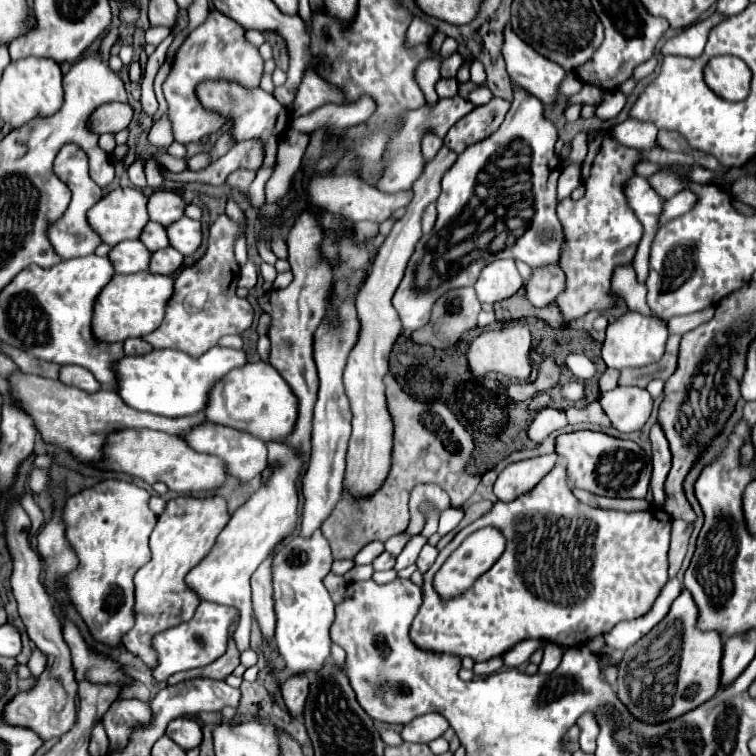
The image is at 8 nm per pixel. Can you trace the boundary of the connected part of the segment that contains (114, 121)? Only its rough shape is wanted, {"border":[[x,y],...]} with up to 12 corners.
{"border":[[106,103],[90,117],[96,133],[128,129],[134,109],[128,103]]}

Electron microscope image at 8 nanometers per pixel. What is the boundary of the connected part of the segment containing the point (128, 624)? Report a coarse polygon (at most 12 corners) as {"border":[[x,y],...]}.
{"border":[[106,479],[66,501],[66,577],[94,639],[134,625],[150,493]]}

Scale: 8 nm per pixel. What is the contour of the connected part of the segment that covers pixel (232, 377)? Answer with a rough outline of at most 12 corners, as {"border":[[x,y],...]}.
{"border":[[270,363],[214,385],[204,413],[284,443],[298,399]]}

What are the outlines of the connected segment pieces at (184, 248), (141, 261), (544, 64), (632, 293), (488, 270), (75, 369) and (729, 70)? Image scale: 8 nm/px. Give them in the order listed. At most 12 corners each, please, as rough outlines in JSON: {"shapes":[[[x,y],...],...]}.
{"shapes":[[[182,217],[166,227],[170,243],[182,255],[202,245],[200,221]],[[122,241],[108,259],[116,273],[148,269],[150,251],[142,241]],[[504,29],[502,55],[514,83],[544,105],[556,99],[562,67]],[[618,265],[612,291],[632,311],[648,313],[646,287],[632,265]],[[512,259],[492,261],[474,289],[482,303],[512,297],[524,285]],[[80,365],[60,369],[60,381],[84,391],[98,391],[100,383]],[[714,57],[708,87],[728,101],[750,91],[750,69],[738,57]]]}

